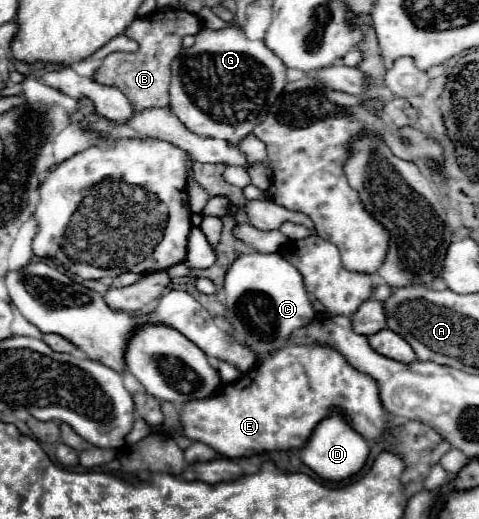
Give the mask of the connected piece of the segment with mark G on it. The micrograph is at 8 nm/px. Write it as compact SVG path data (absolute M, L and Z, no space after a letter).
M202 28L196 44L182 48L172 62L170 110L194 134L238 144L256 124L264 122L284 86L286 66L262 40L250 40L240 28Z

